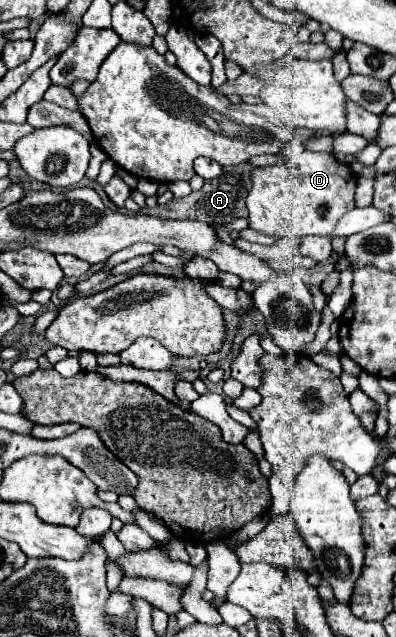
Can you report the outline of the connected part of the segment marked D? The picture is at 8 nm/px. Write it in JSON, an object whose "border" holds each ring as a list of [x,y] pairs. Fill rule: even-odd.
{"border":[[[304,152],[300,158],[290,158],[284,164],[256,168],[252,174],[252,188],[246,198],[248,206],[248,226],[266,236],[284,238],[284,236],[328,236],[336,228],[338,220],[354,208],[354,190],[356,178],[350,174],[350,168],[344,162],[328,156],[326,152]]]}

